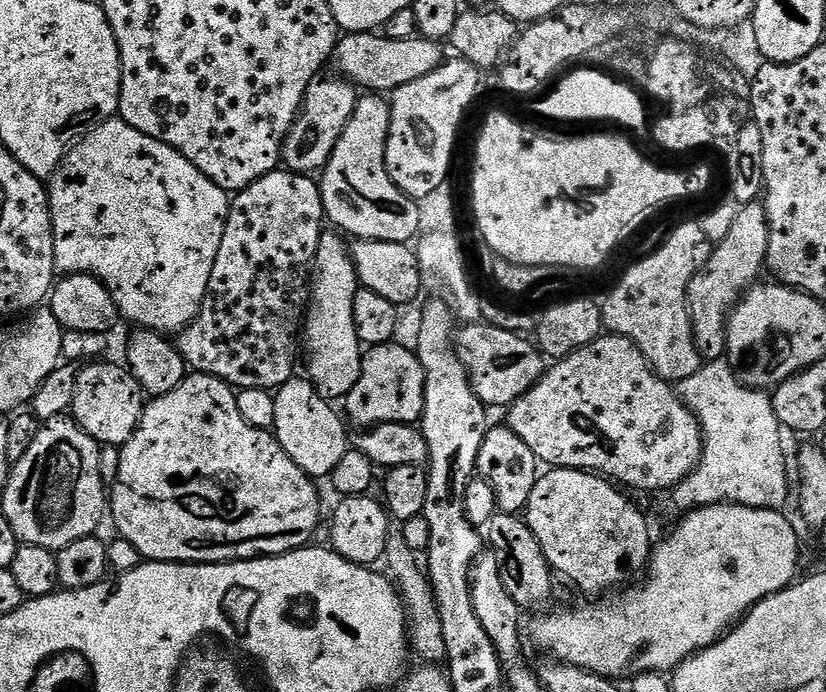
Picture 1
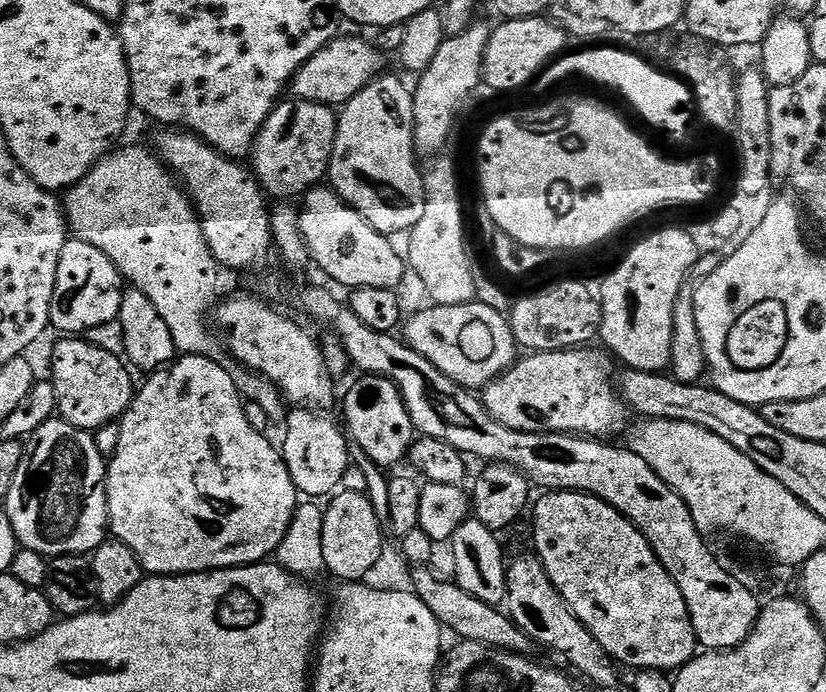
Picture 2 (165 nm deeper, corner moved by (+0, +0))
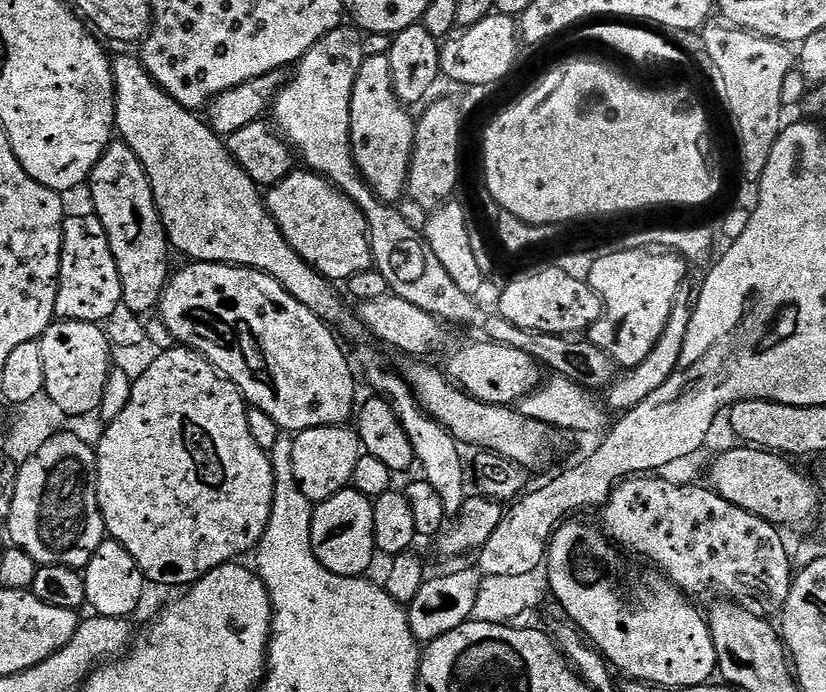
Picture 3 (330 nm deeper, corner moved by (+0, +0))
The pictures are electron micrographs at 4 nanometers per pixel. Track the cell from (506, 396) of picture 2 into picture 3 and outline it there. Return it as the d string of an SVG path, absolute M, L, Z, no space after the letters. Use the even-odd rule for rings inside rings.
M491 342L483 343L468 344L449 358L448 368L446 367L448 379L484 404L519 405L523 396L530 395L541 384L540 365L530 358L530 354L522 354L522 350Z

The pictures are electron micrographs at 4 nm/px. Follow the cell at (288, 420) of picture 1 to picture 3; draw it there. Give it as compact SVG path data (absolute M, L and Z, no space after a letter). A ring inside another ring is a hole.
M329 426L327 428L311 428L305 432L297 432L294 436L294 478L298 478L298 486L302 494L313 502L328 500L352 483L354 466L358 466L358 458L362 454L359 435L348 426Z

